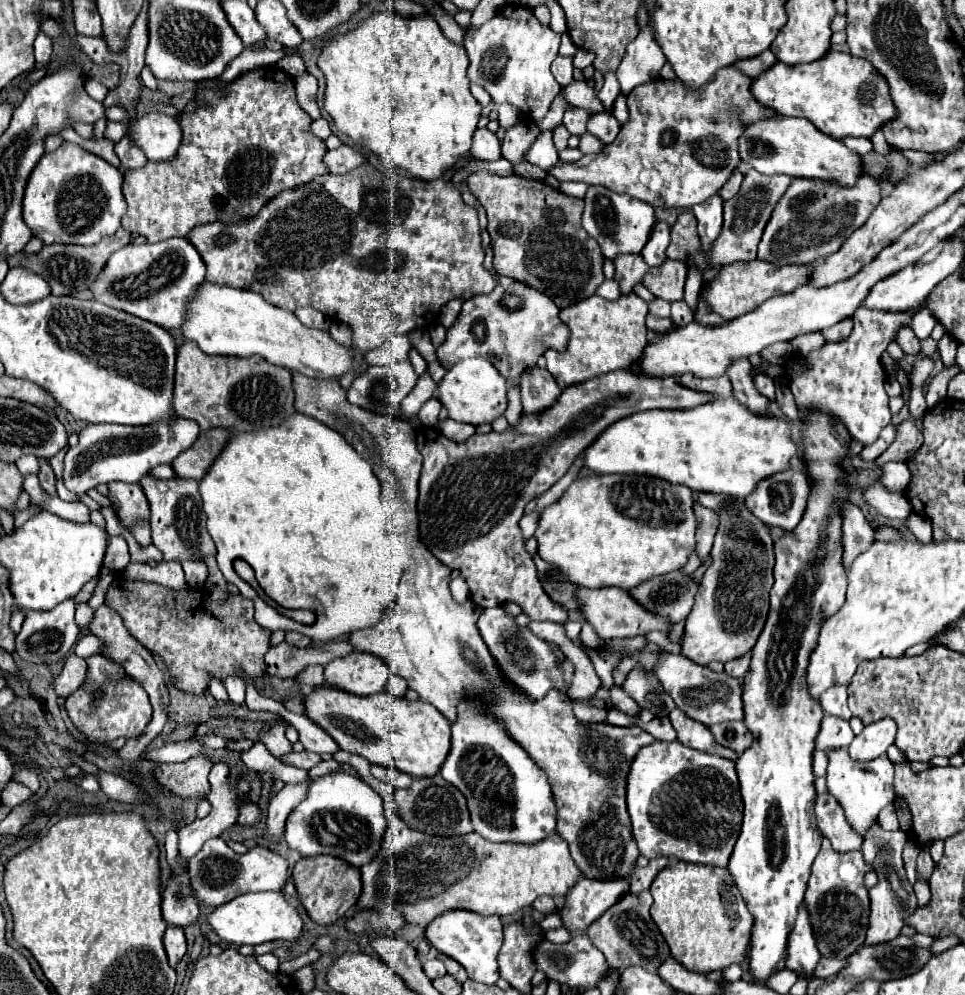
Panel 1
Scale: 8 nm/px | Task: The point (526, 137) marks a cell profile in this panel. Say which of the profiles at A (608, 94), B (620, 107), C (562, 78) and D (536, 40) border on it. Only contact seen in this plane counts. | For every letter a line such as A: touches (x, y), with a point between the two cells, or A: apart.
A: apart
B: apart
C: apart
D: touches (529, 120)

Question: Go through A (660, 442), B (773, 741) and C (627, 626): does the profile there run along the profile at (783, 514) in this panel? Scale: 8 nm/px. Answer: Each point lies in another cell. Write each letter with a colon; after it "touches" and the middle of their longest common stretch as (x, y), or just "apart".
A: touches (763, 478)
B: touches (806, 504)
C: apart

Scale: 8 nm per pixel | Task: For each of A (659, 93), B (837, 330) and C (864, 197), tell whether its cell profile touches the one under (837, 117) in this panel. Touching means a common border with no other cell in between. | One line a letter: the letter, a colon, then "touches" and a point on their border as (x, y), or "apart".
A: touches (750, 89)
B: apart
C: apart

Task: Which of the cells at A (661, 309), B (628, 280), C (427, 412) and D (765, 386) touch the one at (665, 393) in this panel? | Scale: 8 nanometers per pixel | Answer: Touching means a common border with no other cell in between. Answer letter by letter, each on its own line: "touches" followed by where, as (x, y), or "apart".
A: apart
B: apart
C: touches (429, 425)
D: apart

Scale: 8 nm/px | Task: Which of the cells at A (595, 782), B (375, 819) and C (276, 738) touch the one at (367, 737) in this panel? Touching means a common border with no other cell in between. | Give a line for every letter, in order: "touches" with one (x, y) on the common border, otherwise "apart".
A: touches (437, 709)
B: apart
C: apart

